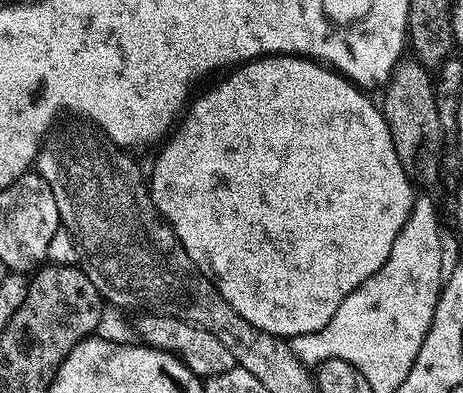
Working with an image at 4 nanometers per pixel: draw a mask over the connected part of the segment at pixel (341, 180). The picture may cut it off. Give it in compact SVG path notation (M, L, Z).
M268 55L266 57L257 57L254 61L248 61L238 67L232 68L228 73L231 74L228 75L227 81L213 86L208 93L203 93L196 101L194 98L190 102L189 108L186 110L186 113L188 112L187 118L185 118L185 113L182 120L178 122L174 132L166 138L166 141L168 140L167 146L160 151L159 158L156 159L151 173L149 169L149 188L151 190L151 198L155 204L155 210L171 226L171 229L177 235L177 239L185 247L189 259L193 259L193 263L197 263L199 268L210 276L213 284L219 288L219 294L229 302L233 307L233 311L237 311L237 315L241 315L241 319L245 319L250 325L257 327L261 331L270 333L274 338L290 339L297 335L321 331L321 327L325 327L325 323L329 323L329 319L333 319L333 315L337 315L337 307L341 307L343 300L349 295L353 295L353 291L357 291L357 287L361 287L361 283L365 283L365 279L369 279L369 275L373 275L373 271L377 271L383 266L385 259L389 259L389 251L393 251L393 239L397 239L401 227L405 227L405 219L409 219L409 215L411 214L411 208L417 196L416 190L411 190L413 188L413 182L407 176L405 167L401 167L401 159L397 159L397 147L395 146L397 138L392 129L388 127L386 119L383 118L382 108L376 102L374 105L367 98L370 96L359 85L352 83L347 77L340 75L334 68L328 67L314 59L308 59L298 55Z

